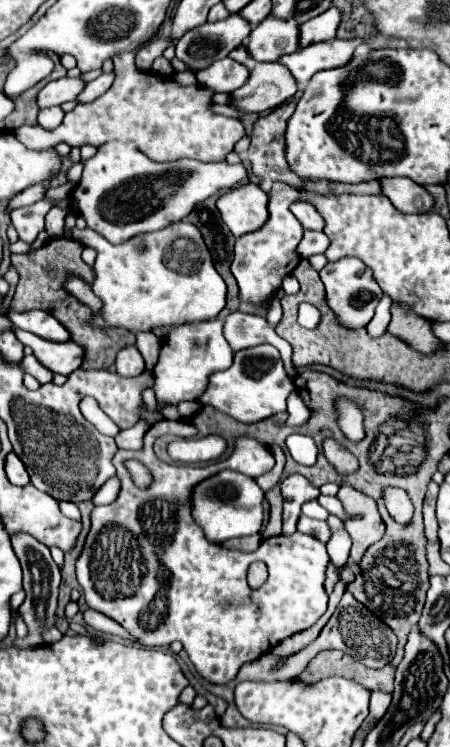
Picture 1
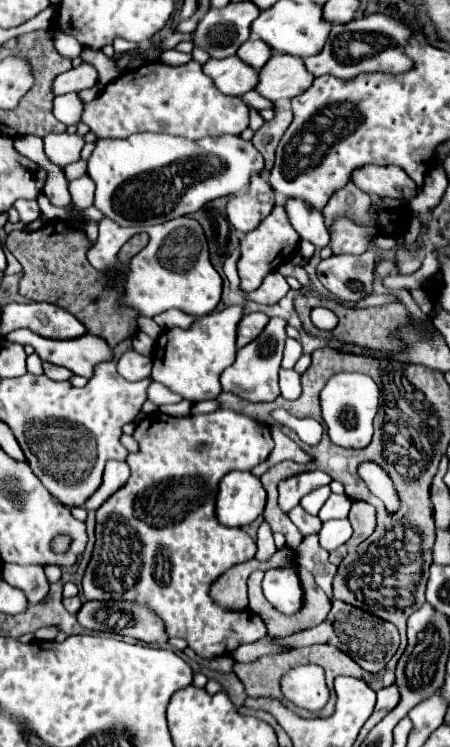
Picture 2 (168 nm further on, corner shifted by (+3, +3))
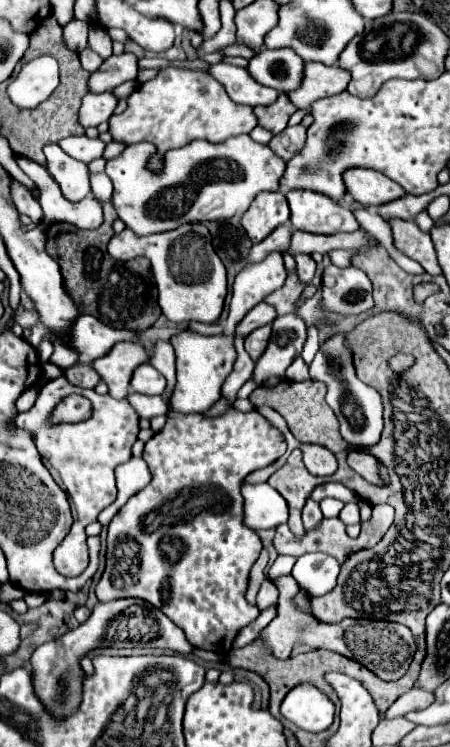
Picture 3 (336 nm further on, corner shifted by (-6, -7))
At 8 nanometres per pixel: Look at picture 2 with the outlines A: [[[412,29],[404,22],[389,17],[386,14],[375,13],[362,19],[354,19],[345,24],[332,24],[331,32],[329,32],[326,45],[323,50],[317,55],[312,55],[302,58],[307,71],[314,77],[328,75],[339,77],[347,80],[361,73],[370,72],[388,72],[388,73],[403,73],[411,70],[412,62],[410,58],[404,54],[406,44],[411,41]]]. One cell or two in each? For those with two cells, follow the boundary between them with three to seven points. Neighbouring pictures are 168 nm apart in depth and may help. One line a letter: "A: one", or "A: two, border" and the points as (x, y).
A: one

